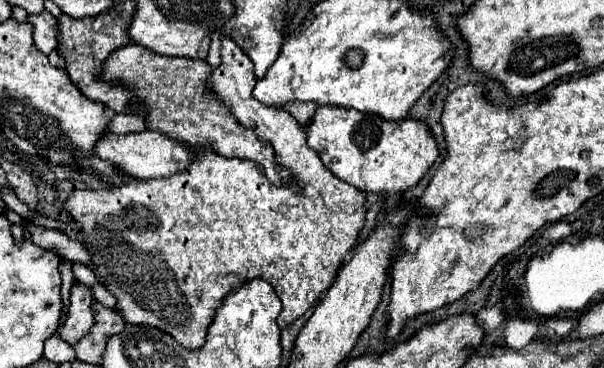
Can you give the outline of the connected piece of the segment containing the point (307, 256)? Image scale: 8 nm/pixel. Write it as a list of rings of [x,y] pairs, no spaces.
[[[222,36],[220,42],[222,62],[212,68],[206,88],[220,98],[238,124],[254,130],[264,144],[272,144],[276,162],[292,174],[292,184],[274,186],[260,164],[224,158],[214,150],[196,150],[190,166],[170,178],[130,180],[106,190],[74,190],[64,204],[72,224],[84,238],[84,248],[92,256],[92,272],[118,298],[116,312],[130,324],[146,324],[168,332],[186,348],[200,348],[206,326],[222,298],[252,278],[262,278],[274,286],[282,300],[280,318],[292,324],[332,286],[340,262],[364,226],[366,214],[366,194],[324,168],[316,152],[308,148],[306,136],[294,116],[254,100],[252,88],[256,76],[248,56],[228,36]]]

